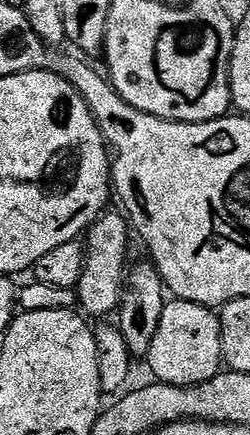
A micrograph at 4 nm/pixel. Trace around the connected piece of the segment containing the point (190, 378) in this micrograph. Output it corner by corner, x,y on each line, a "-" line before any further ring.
171,300
161,312
157,334
145,357
156,383
165,386
196,386
220,373
221,328
218,313
210,306

